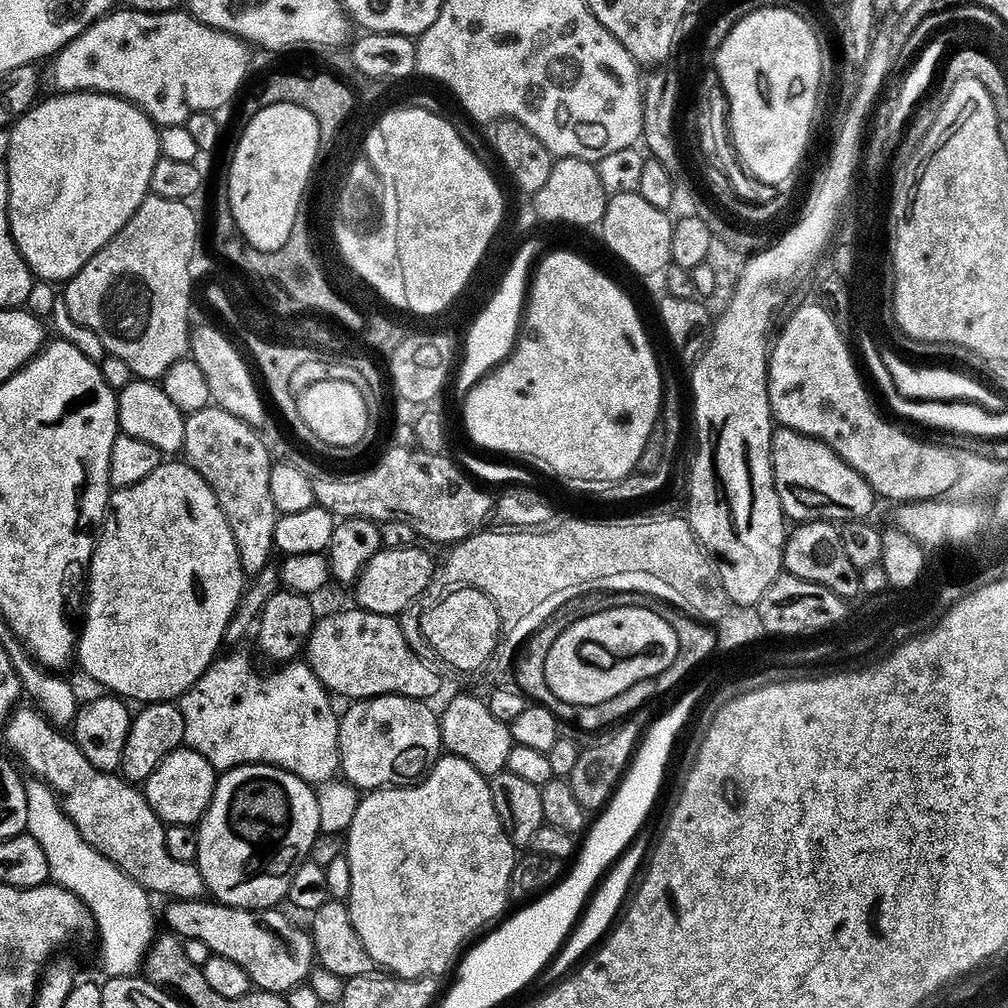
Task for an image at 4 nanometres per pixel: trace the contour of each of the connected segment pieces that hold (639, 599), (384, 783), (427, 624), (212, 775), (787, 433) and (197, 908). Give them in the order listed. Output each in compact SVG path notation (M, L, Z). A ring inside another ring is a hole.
M588 590L583 594L576 594L571 598L565 599L551 613L541 628L520 645L514 656L514 669L516 668L515 687L523 692L533 705L550 710L555 716L560 713L558 704L561 704L562 698L558 698L554 694L554 690L550 690L550 686L546 682L546 658L550 654L550 650L554 650L554 642L558 642L560 635L574 622L582 622L582 618L590 618L594 614L602 614L606 608L644 608L647 598L641 592L594 591L598 590Z
M405 696L355 701L340 716L340 772L364 794L419 781L442 755L440 722L427 703Z
M474 588L449 591L437 606L424 611L421 626L433 655L458 672L482 669L497 655L502 642L502 620L497 606L485 592Z
M188 750L174 751L154 770L154 774L143 785L142 791L148 797L150 806L165 825L199 825L208 812L210 802L216 793L218 773L202 754Z
M780 426L772 433L772 469L778 498L782 502L782 510L789 521L796 520L792 522L867 521L868 515L875 510L878 503L875 490L833 448L826 446L821 440L798 434L792 428Z
M207 899L169 903L168 913L162 916L163 923L164 920L168 923L167 931L179 936L181 941L206 942L214 956L238 962L261 992L287 994L301 987L312 975L316 964L312 937L280 910L248 912L245 908L228 908L219 902L208 903Z

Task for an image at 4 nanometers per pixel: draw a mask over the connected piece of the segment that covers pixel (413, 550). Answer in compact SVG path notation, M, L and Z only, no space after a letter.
M417 546L402 548L384 548L360 571L356 579L355 603L370 614L399 617L402 612L411 607L420 594L430 586L438 571L438 564L432 561L428 552L423 552Z

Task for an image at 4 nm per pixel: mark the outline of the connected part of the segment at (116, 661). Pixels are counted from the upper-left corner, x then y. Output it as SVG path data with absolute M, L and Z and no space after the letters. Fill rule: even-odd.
M161 463L160 468L154 470L154 474L150 474L150 478L142 478L142 482L134 486L113 491L102 531L96 540L96 550L92 553L92 563L86 569L88 613L84 616L84 628L82 624L82 631L78 636L78 664L80 660L81 670L94 683L101 684L104 687L101 689L128 702L137 700L137 705L140 706L179 701L184 693L189 692L206 675L208 667L221 651L220 644L225 643L224 635L234 618L240 599L244 597L246 587L246 573L240 561L238 546L234 542L234 534L230 534L230 522L226 522L226 514L222 514L218 498L214 498L214 490L210 490L206 481L189 464L179 463Z

